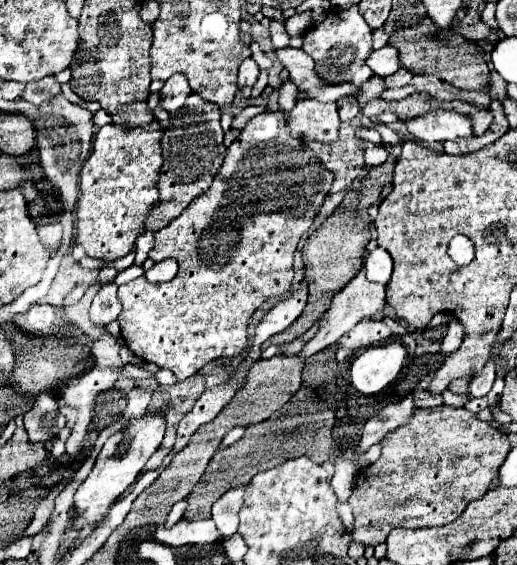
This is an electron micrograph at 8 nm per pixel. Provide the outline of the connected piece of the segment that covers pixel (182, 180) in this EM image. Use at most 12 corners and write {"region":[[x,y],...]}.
{"region":[[187,103],[161,139],[159,231],[203,195],[223,157],[219,107]]}

